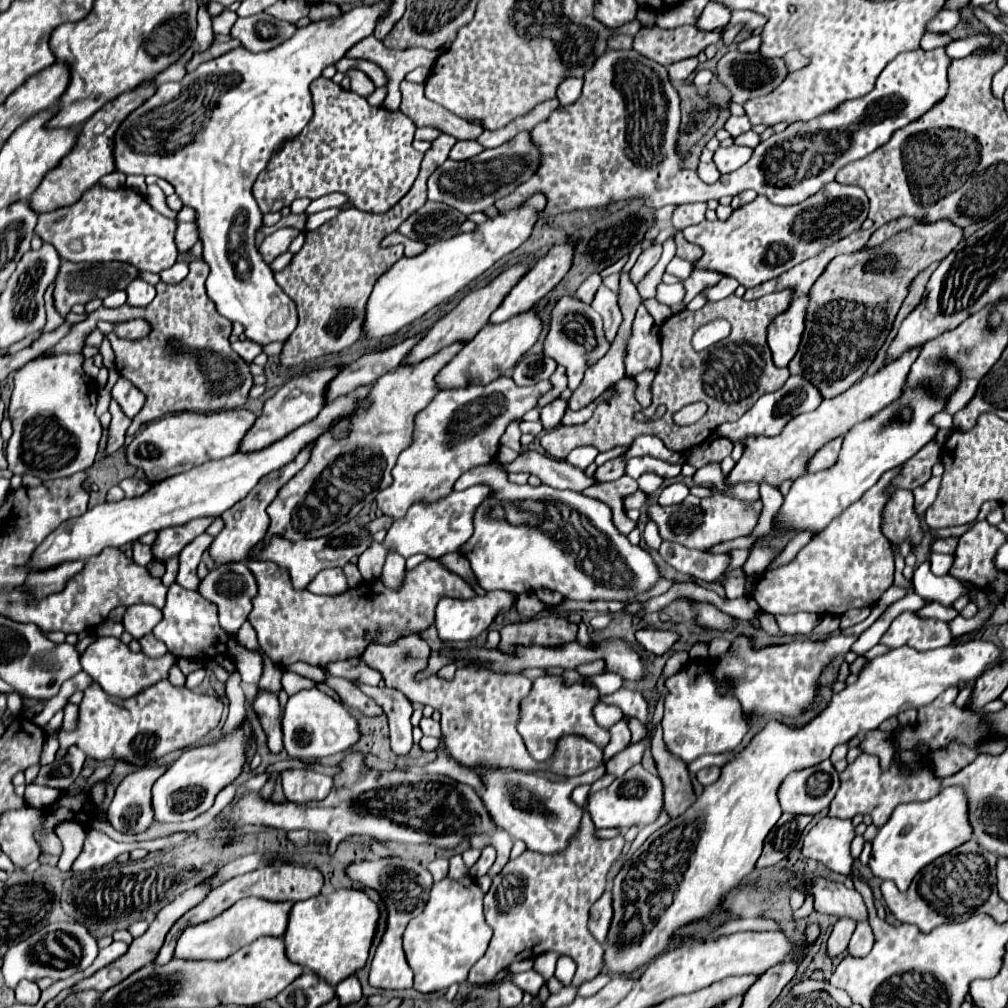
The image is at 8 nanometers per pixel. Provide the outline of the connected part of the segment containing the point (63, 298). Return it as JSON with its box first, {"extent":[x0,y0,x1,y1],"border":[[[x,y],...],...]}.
{"extent":[54,261,140,317],"border":[[[62,261],[58,277],[56,277],[56,289],[54,289],[54,305],[64,317],[74,303],[88,303],[96,297],[104,299],[116,289],[126,289],[134,279],[138,279],[140,269],[122,261],[108,261],[108,263],[72,263]]]}

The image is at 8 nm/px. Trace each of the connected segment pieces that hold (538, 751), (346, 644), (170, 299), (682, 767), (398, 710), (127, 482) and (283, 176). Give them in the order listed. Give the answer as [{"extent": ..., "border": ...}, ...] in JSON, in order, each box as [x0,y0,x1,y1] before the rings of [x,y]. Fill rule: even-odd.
[{"extent":[518,675,610,761],"border":[[[544,675],[536,679],[532,693],[524,699],[520,711],[520,725],[518,725],[518,731],[530,755],[536,761],[548,759],[556,749],[556,741],[568,733],[580,733],[590,741],[596,741],[600,747],[606,747],[610,741],[610,733],[598,727],[592,717],[592,707],[596,703],[598,703],[598,689],[592,685],[582,685],[582,683],[564,685],[564,679],[556,675]]]},{"extent":[248,559,474,667],"border":[[[426,559],[416,569],[406,571],[404,589],[392,593],[380,581],[366,581],[356,589],[340,595],[314,595],[310,591],[292,589],[290,577],[276,563],[248,561],[256,573],[258,595],[252,599],[252,613],[248,621],[258,633],[258,645],[272,659],[272,663],[288,667],[296,661],[312,665],[328,665],[332,661],[362,655],[366,645],[374,639],[380,643],[394,641],[400,633],[422,631],[434,621],[434,609],[442,597],[472,599],[474,589],[458,575],[450,573],[438,561]],[[382,629],[382,633],[378,633]]]},{"extent":[106,259,252,435],"border":[[[194,259],[190,263],[190,273],[188,277],[178,283],[178,285],[168,285],[164,281],[160,280],[160,283],[155,286],[156,297],[154,297],[152,303],[146,305],[146,307],[132,307],[132,305],[122,305],[122,307],[116,307],[112,311],[106,311],[106,313],[112,313],[112,323],[118,323],[118,321],[128,321],[128,319],[146,319],[152,323],[154,331],[148,335],[148,337],[138,340],[128,340],[118,337],[115,333],[107,335],[108,341],[110,341],[111,347],[115,353],[115,364],[120,371],[122,377],[126,377],[128,381],[132,381],[144,395],[146,395],[146,403],[142,407],[142,411],[132,419],[132,425],[128,429],[128,435],[134,435],[138,433],[146,423],[150,421],[156,421],[160,419],[162,415],[166,413],[180,413],[180,411],[220,411],[220,409],[232,409],[232,407],[242,407],[248,399],[248,391],[252,387],[252,375],[250,375],[250,369],[248,369],[248,363],[240,357],[236,357],[236,353],[232,353],[230,349],[230,333],[232,333],[232,325],[228,319],[224,319],[216,307],[212,305],[212,301],[208,299],[206,295],[206,287],[204,287],[204,281],[208,277],[208,265],[202,261],[202,259]],[[196,315],[214,315],[214,325],[212,325],[212,317],[210,317],[210,323],[202,325],[204,333],[200,337],[192,335],[194,331],[194,317]]]},{"extent":[652,729,698,819],"border":[[[658,729],[652,737],[652,755],[658,765],[658,775],[664,781],[664,805],[670,819],[684,815],[684,811],[698,799],[692,787],[688,765],[668,753],[662,731]]]},{"extent":[358,685,412,755],"border":[[[358,685],[362,693],[372,697],[388,715],[390,721],[390,741],[392,751],[396,755],[406,755],[412,747],[412,703],[406,699],[404,693],[388,687],[370,687],[370,685]]]},{"extent":[120,477,150,497],"border":[[[130,477],[130,479],[124,479],[124,481],[120,483],[120,487],[122,487],[122,491],[124,491],[126,497],[136,497],[136,495],[148,491],[148,489],[150,489],[150,483],[146,483],[146,481],[142,481],[142,479]]]},{"extent":[254,77,422,213],"border":[[[318,77],[312,85],[312,101],[314,101],[314,117],[304,127],[300,137],[284,145],[276,157],[268,163],[268,167],[258,175],[254,183],[254,199],[262,213],[280,211],[282,207],[290,205],[298,197],[318,199],[332,191],[342,191],[350,197],[354,207],[372,211],[372,213],[384,213],[390,207],[394,207],[414,185],[414,179],[418,177],[422,153],[418,153],[412,147],[414,139],[414,123],[402,113],[402,111],[388,111],[382,107],[372,107],[366,97],[360,97],[354,91],[346,91],[340,85],[336,85],[332,79]]]}]

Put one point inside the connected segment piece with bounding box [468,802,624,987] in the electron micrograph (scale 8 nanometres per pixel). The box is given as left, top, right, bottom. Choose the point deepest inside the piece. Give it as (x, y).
(538, 902)

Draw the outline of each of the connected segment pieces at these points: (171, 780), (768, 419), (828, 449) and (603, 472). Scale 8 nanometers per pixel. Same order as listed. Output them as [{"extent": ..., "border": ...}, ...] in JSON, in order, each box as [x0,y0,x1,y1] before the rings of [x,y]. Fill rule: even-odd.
[{"extent":[152,727,244,823],"border":[[[238,727],[232,735],[220,737],[214,745],[204,745],[184,751],[174,763],[168,765],[164,775],[152,787],[152,809],[154,819],[160,823],[192,821],[194,817],[208,811],[214,803],[216,793],[230,785],[244,765],[244,733]]]},{"extent":[718,377,822,461],"border":[[[790,377],[782,389],[760,397],[760,399],[756,401],[756,405],[754,405],[750,411],[746,411],[736,423],[724,423],[724,425],[718,429],[718,433],[724,435],[724,437],[728,437],[728,439],[734,443],[734,447],[736,447],[734,459],[738,461],[738,457],[740,457],[742,451],[744,451],[744,441],[746,441],[748,437],[778,435],[778,433],[786,427],[786,423],[788,423],[790,419],[794,419],[794,417],[800,415],[800,413],[814,411],[820,403],[822,403],[822,399],[820,399],[820,393],[816,391],[814,385],[808,385],[808,381],[802,379],[802,377]]]},{"extent":[810,437,842,471],"border":[[[838,437],[836,441],[830,441],[828,445],[824,445],[824,449],[820,449],[820,453],[816,453],[816,457],[812,457],[810,469],[812,469],[812,471],[830,469],[832,465],[836,465],[834,461],[838,459],[840,449],[842,449],[842,437]]]},{"extent":[594,457,626,481],"border":[[[620,457],[610,459],[610,461],[606,461],[602,467],[596,469],[594,479],[596,479],[596,481],[612,481],[612,479],[616,479],[616,477],[622,477],[622,475],[624,475],[624,465],[626,465],[626,459],[620,459]]]}]

